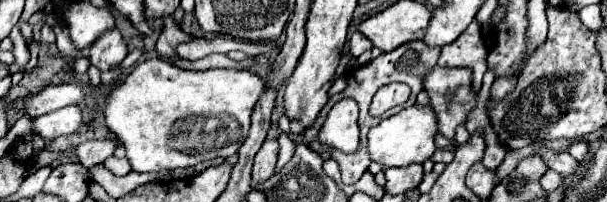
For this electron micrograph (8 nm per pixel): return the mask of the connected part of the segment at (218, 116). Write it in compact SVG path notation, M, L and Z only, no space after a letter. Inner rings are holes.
M154 57L140 63L130 75L122 79L118 87L114 87L114 91L108 95L104 117L110 133L124 143L132 171L170 171L178 167L192 167L214 157L226 159L234 155L238 151L238 145L242 145L242 141L246 139L250 115L262 93L266 93L264 79L256 73L250 73L248 69L188 71Z

